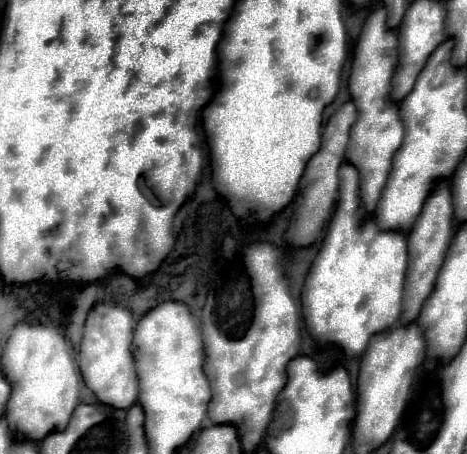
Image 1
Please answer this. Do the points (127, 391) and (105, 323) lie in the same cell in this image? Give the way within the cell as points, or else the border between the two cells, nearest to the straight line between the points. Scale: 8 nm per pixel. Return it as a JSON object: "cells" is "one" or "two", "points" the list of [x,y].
{"cells":"one","points":[[130,386],[116,345]]}

